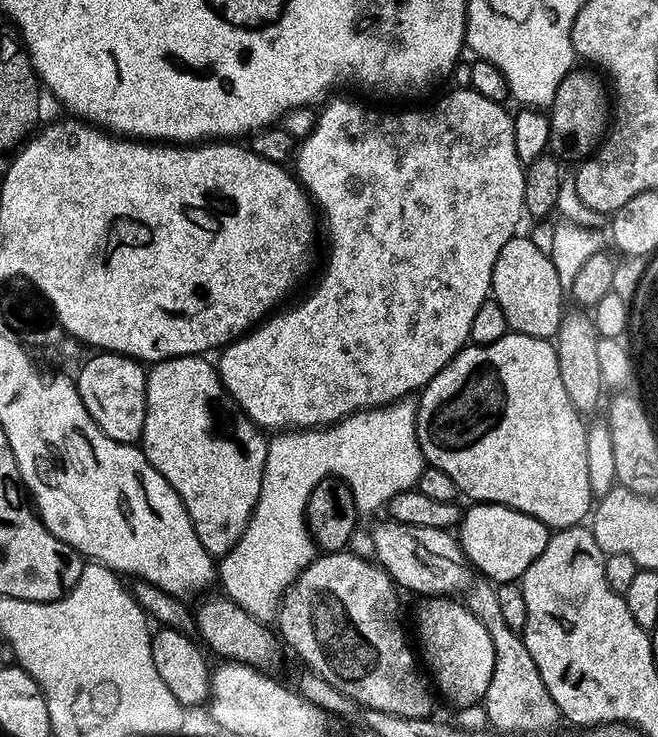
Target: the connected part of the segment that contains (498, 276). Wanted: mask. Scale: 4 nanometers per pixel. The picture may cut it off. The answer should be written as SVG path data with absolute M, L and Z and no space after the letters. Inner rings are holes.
M517 234L502 246L502 254L498 254L494 262L491 295L502 308L511 331L537 336L539 340L555 337L560 319L566 314L566 291L559 284L554 262L549 253L538 250L527 235Z

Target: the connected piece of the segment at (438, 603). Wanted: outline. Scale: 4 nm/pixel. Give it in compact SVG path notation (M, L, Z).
M434 596L423 601L416 612L416 632L424 647L422 660L427 671L432 671L431 679L436 679L435 687L452 704L472 704L483 701L494 673L494 643L485 626L476 617L475 611L454 598Z

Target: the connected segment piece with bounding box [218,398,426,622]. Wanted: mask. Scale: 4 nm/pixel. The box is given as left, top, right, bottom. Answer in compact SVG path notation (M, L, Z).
M408 398L391 406L353 412L352 415L327 426L277 431L268 442L262 486L252 517L248 519L248 529L240 535L240 541L218 564L218 580L219 583L224 583L223 595L230 597L255 620L271 621L271 616L273 615L273 619L279 613L284 593L314 559L314 545L304 519L304 511L310 498L310 490L318 486L322 477L346 478L352 493L356 495L357 509L364 511L365 508L368 512L376 512L383 504L385 507L391 502L394 494L415 489L425 467L426 461L416 437L416 404Z

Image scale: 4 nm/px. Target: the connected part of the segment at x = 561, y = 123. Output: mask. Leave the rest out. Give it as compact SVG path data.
M569 72L562 78L550 105L548 148L553 156L564 162L580 162L593 155L594 149L605 139L610 124L609 89L605 81L592 72Z

